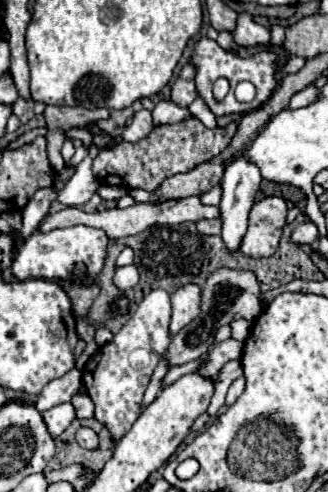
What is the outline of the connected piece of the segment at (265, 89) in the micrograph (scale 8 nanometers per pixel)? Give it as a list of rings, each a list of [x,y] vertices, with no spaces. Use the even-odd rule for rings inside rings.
[[[201,38],[201,40],[195,44],[191,62],[193,62],[193,66],[195,66],[195,86],[197,86],[197,94],[199,94],[199,98],[205,100],[205,104],[209,106],[209,110],[211,110],[217,118],[219,118],[219,116],[225,116],[225,114],[247,114],[247,112],[259,108],[259,106],[271,96],[271,92],[273,92],[275,86],[277,86],[277,78],[275,78],[277,68],[279,68],[279,66],[277,66],[277,54],[275,54],[273,50],[269,50],[269,48],[267,48],[267,50],[261,50],[261,52],[249,56],[249,58],[241,58],[235,50],[223,50],[215,40],[211,40],[211,38]],[[219,76],[227,78],[229,84],[231,84],[231,90],[229,90],[229,94],[227,94],[227,98],[225,98],[223,102],[215,102],[215,100],[213,100],[213,94],[211,94],[213,82],[215,82]],[[243,80],[253,82],[255,88],[257,88],[257,96],[255,96],[255,100],[249,102],[249,104],[239,102],[239,100],[235,98],[235,94],[233,94],[235,86],[237,86],[239,82],[243,82]]]

